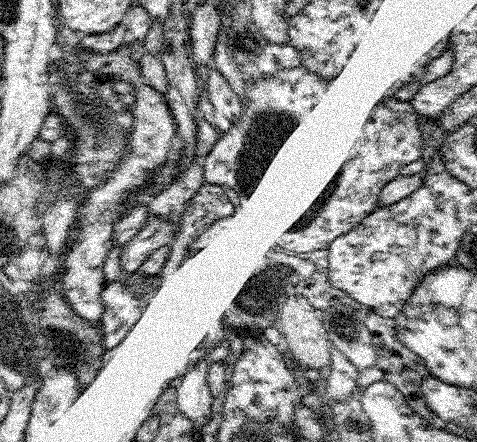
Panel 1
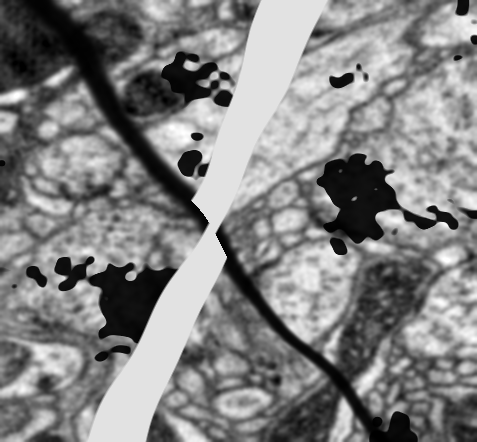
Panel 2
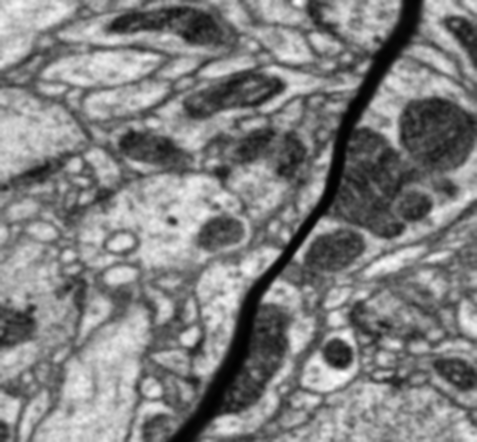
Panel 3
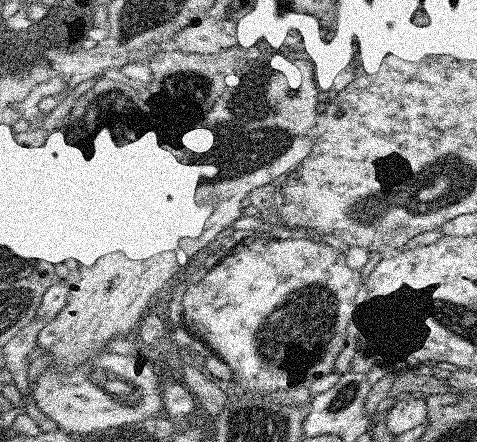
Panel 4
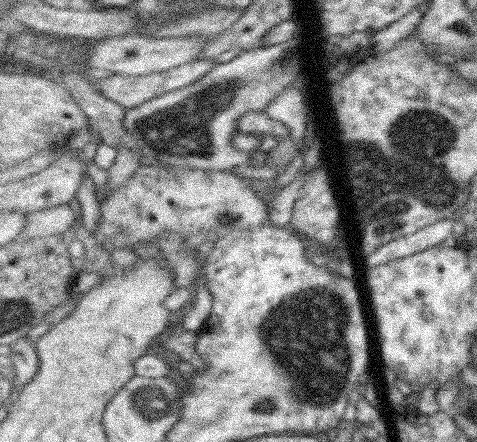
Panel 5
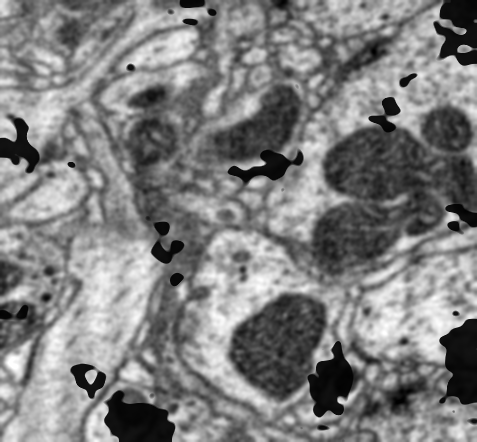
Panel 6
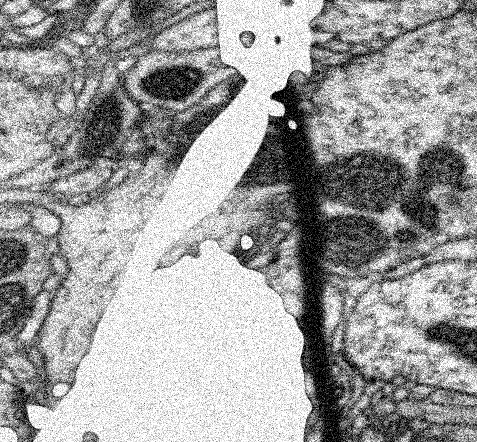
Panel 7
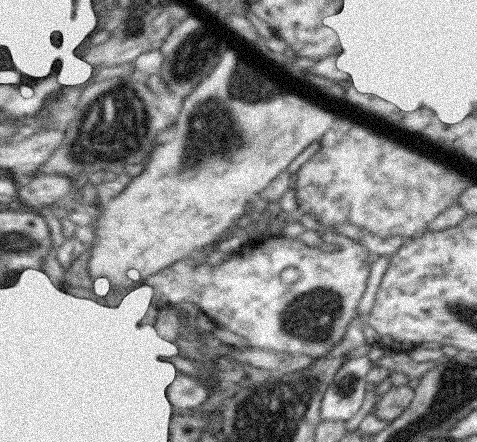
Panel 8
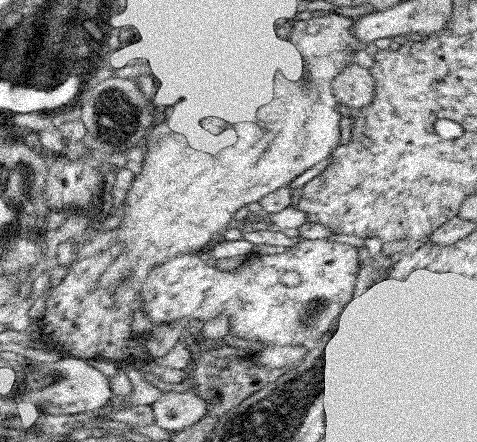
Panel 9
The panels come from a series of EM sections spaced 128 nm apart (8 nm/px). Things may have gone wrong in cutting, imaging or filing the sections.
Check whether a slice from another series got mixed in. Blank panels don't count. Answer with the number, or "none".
1

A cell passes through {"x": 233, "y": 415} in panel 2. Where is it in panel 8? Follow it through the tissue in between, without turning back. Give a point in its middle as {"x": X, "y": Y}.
{"x": 186, "y": 391}

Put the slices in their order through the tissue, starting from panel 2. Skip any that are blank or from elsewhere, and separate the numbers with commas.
2, 9, 8, 4, 7, 6, 5, 3

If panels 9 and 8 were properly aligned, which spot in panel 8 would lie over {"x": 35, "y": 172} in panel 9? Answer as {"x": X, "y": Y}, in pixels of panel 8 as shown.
{"x": 24, "y": 176}

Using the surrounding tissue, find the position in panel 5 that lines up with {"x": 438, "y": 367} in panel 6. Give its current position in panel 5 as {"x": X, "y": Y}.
{"x": 440, "y": 402}

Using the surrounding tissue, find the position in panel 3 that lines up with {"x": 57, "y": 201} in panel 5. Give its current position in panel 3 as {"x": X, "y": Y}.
{"x": 49, "y": 219}

